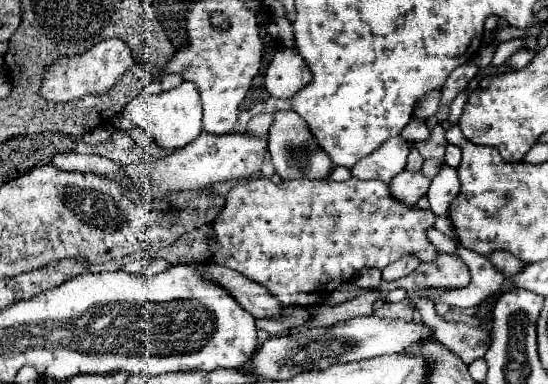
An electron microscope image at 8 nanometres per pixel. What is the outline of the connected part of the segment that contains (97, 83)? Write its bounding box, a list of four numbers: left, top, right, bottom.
[41,38,135,102]

